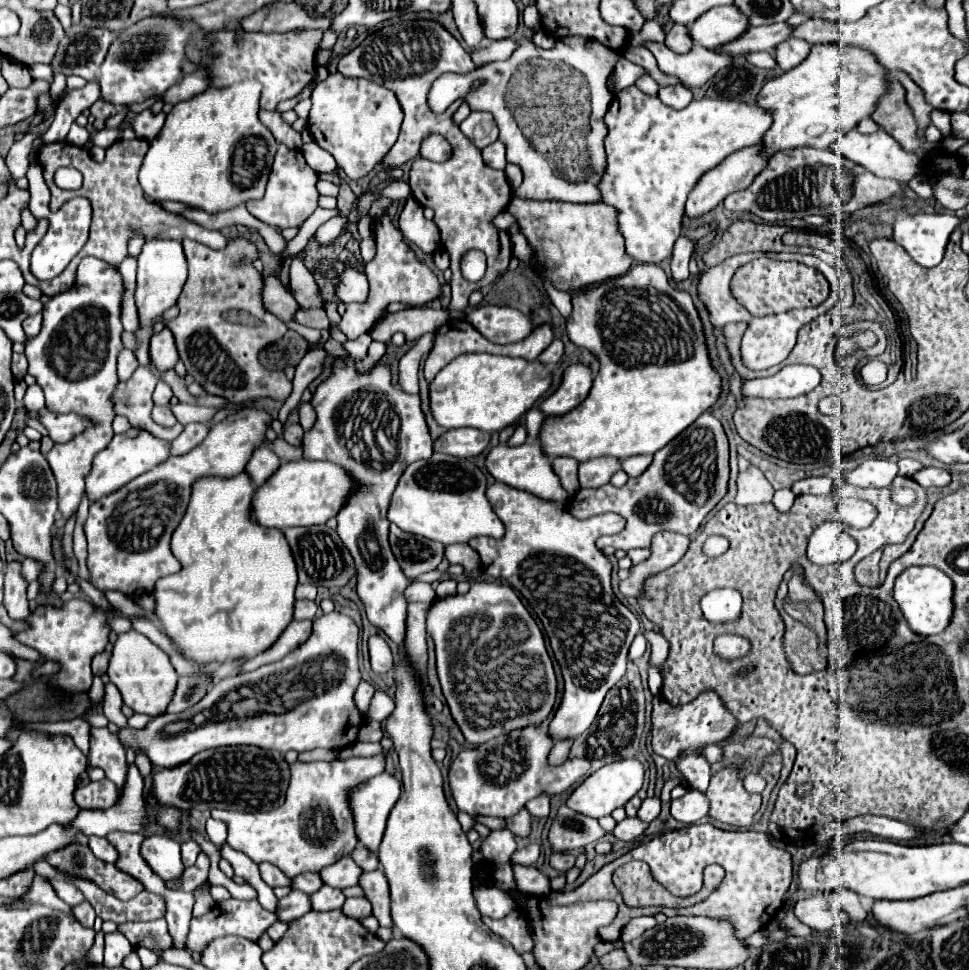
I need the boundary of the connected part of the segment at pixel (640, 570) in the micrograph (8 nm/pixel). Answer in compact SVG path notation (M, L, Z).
M658 532L650 544L650 558L634 564L630 568L630 576L620 582L620 592L624 596L636 596L644 578L656 572L662 572L668 566L674 566L688 550L690 538L676 532Z

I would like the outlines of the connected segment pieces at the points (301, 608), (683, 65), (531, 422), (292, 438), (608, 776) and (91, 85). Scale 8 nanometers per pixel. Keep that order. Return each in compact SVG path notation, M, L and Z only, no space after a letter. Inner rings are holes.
M296 600L296 606L294 606L294 618L296 618L296 620L314 618L316 610L318 610L316 602L312 602L312 600Z
M648 42L646 48L650 48L650 52L654 54L660 72L678 78L680 84L688 88L706 84L716 72L734 64L730 56L700 48L698 44L694 44L686 54L672 54L664 44L658 42Z
M532 408L532 410L526 414L526 428L528 428L528 436L530 436L530 438L536 438L536 436L538 436L542 422L544 422L544 412L542 412L542 410Z
M299 423L290 425L283 434L283 438L290 445L301 445L303 439L303 429Z
M620 760L620 762L612 762L602 766L600 770L596 770L594 774L590 774L566 800L566 806L572 808L578 814L590 816L590 818L602 818L608 816L614 808L624 806L632 796L636 796L636 792L642 788L642 780L644 780L644 768L638 760Z
M90 80L84 88L80 90L72 90L56 108L54 114L54 122L48 128L48 132L42 136L42 140L46 144L52 142L64 142L66 134L72 126L72 122L80 116L82 110L90 108L90 104L94 104L100 98L100 84L98 80Z

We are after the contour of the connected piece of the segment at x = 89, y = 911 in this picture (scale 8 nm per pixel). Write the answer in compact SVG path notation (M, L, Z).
M88 902L80 904L80 908L74 908L74 916L76 916L76 920L80 920L82 926L86 926L86 928L92 928L94 926L96 914L94 914L94 908Z

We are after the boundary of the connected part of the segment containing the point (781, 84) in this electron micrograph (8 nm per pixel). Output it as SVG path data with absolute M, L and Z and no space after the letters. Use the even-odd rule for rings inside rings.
M842 44L812 46L808 58L802 64L784 72L778 78L768 80L756 98L756 104L760 108L768 110L774 120L772 126L766 130L766 134L760 140L760 144L764 146L762 156L770 158L780 150L790 150L790 148L798 148L798 146L828 148L840 136L844 136L848 130L856 128L856 124L862 118L868 118L872 114L876 100L884 94L884 86L886 86L884 78L886 78L886 70L866 50L860 50L854 46L842 46Z

